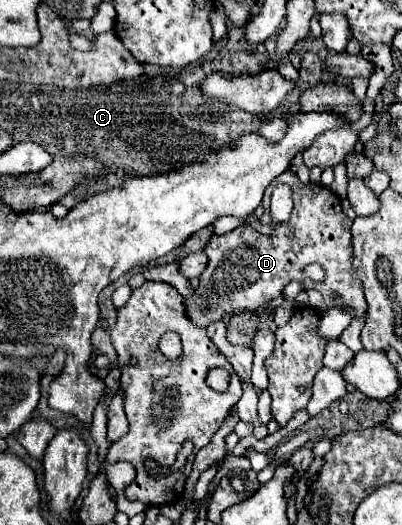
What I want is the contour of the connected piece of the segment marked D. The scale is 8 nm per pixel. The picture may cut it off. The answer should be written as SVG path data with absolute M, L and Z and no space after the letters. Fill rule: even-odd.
M290 170L280 174L272 182L288 184L292 188L294 210L288 222L272 228L270 234L260 234L250 226L238 226L228 234L212 234L204 246L208 266L200 274L200 284L190 298L184 298L184 308L194 326L206 328L208 324L222 320L224 314L234 316L242 312L256 312L266 302L278 298L284 286L292 280L304 284L304 288L318 290L328 306L346 304L354 308L354 316L366 312L366 298L352 270L352 220L342 212L340 198L322 184L302 184ZM308 264L320 264L326 270L324 282L314 282L304 276Z

